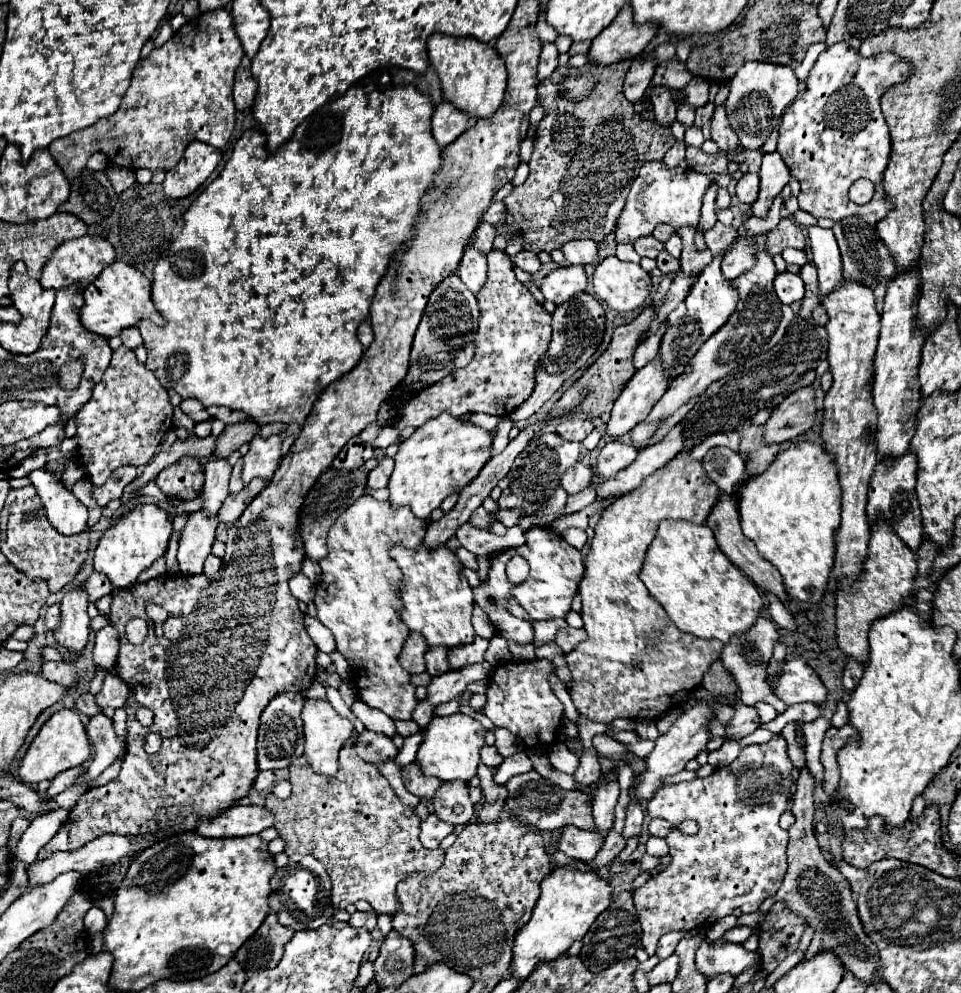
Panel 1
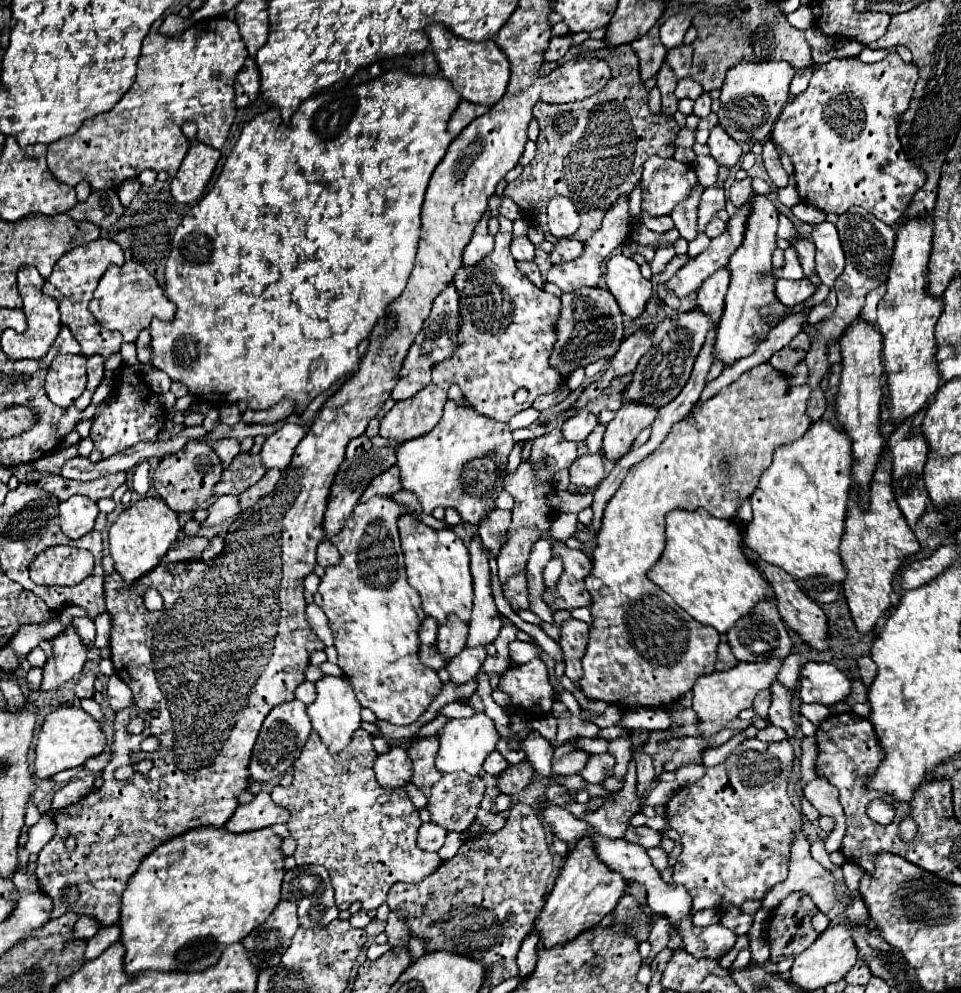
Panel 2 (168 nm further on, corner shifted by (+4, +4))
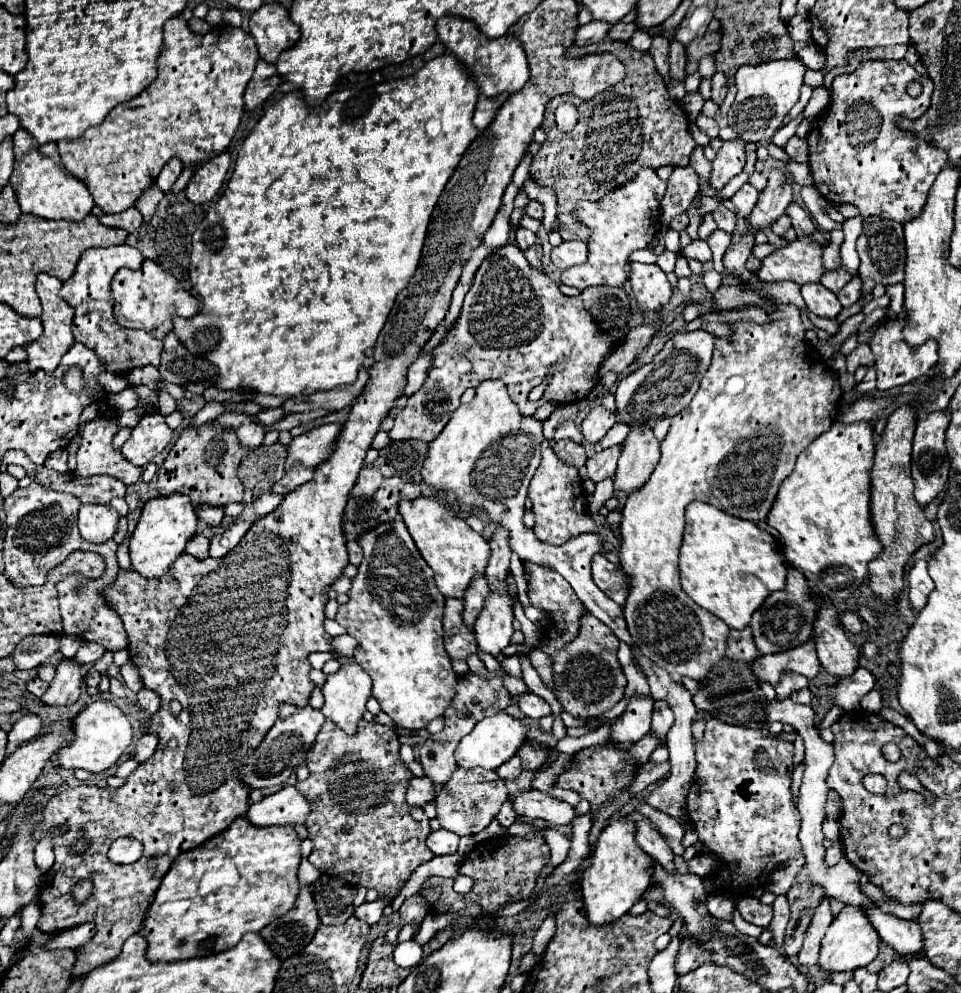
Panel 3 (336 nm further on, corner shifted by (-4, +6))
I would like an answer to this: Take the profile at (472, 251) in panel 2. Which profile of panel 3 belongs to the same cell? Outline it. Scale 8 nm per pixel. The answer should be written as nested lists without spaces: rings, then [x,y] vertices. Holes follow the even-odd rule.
[[[513,183],[507,185],[505,195],[503,195],[503,203],[489,227],[489,231],[483,237],[483,243],[487,247],[503,247],[509,241],[509,233],[511,233],[511,213],[513,213],[513,201],[515,195],[519,193],[519,187],[515,187]]]

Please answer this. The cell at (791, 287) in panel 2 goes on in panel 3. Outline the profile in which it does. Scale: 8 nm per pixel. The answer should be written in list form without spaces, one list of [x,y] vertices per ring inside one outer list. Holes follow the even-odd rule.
[[[811,283],[811,285],[803,285],[801,289],[803,299],[807,303],[807,309],[819,317],[825,319],[835,319],[841,313],[841,303],[837,299],[835,293],[831,293],[827,287],[823,287],[821,283]]]

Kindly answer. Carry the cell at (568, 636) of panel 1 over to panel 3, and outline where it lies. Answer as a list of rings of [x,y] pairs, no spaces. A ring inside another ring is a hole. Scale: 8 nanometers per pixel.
[[[589,613],[581,617],[579,635],[571,643],[567,643],[565,649],[561,649],[557,655],[551,657],[555,695],[563,705],[565,713],[583,719],[599,717],[601,713],[605,713],[623,699],[627,679],[617,661],[617,649],[619,639],[605,623],[601,623]]]

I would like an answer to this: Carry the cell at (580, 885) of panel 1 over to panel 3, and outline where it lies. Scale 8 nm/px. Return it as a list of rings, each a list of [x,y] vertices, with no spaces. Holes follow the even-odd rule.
[[[621,817],[611,821],[599,835],[599,841],[591,855],[593,863],[589,869],[585,869],[581,881],[585,915],[593,925],[605,925],[625,915],[653,883],[653,859],[645,855],[641,847],[637,847],[635,833],[637,831],[633,827],[633,821]]]

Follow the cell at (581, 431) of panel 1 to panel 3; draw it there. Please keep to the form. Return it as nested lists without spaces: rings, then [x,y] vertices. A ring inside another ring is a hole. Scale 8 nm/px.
[[[599,405],[593,407],[585,417],[585,421],[581,423],[581,433],[587,443],[599,443],[615,423],[617,423],[617,415],[605,409],[603,405]]]

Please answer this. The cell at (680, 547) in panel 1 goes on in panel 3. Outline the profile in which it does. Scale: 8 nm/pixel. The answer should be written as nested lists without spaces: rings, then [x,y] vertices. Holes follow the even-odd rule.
[[[703,501],[689,503],[685,517],[687,517],[687,527],[679,551],[679,569],[681,569],[681,583],[685,593],[697,605],[707,609],[715,617],[723,619],[731,629],[747,627],[753,611],[757,611],[757,607],[769,597],[769,593],[785,587],[787,565],[785,565],[785,557],[781,555],[777,539],[771,533],[759,529],[755,523],[737,519]]]

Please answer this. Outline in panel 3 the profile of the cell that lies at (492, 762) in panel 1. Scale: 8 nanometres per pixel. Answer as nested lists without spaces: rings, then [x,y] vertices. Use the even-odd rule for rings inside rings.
[[[517,755],[511,757],[507,763],[503,763],[503,765],[497,769],[497,773],[499,773],[499,777],[501,777],[503,781],[513,781],[515,777],[519,777],[521,771],[523,771],[523,767],[521,767],[521,761],[519,761]]]

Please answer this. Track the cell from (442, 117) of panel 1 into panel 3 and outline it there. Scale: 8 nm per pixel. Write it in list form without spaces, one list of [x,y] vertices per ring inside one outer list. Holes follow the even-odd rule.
[[[501,93],[497,97],[485,97],[485,95],[479,95],[479,101],[477,101],[477,109],[475,109],[475,117],[473,117],[473,123],[479,131],[485,131],[489,127],[489,123],[493,123],[495,119],[495,113],[501,109],[501,105],[507,101],[509,95]]]

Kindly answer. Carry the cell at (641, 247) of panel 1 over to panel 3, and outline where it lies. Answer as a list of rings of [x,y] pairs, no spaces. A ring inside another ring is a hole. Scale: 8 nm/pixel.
[[[708,213],[705,215],[703,223],[699,226],[699,237],[703,240],[707,240],[709,235],[718,229],[712,215]]]

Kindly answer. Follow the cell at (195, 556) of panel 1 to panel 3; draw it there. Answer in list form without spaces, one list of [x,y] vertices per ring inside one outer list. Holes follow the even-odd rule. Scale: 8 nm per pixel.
[[[267,491],[265,495],[253,501],[253,509],[257,511],[259,517],[265,517],[281,505],[281,499],[285,499],[285,495],[271,495],[271,491]]]

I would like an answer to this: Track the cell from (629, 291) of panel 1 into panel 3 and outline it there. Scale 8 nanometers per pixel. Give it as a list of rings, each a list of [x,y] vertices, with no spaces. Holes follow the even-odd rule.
[[[631,263],[629,265],[629,283],[641,311],[657,311],[671,299],[671,283],[659,265]]]

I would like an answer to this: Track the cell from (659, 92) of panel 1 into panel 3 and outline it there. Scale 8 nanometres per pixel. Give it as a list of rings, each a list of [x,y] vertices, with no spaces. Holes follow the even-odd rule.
[[[671,39],[671,53],[669,53],[669,75],[673,79],[685,79],[685,65],[687,65],[687,57],[685,57],[685,47],[677,41]]]

